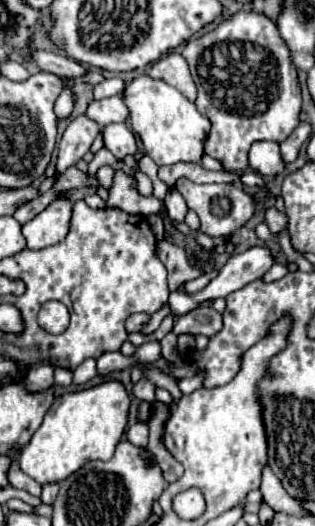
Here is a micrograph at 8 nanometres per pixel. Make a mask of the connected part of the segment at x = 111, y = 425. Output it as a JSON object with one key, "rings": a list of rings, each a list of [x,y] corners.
{"rings":[[[108,380],[94,388],[58,396],[46,412],[42,426],[34,432],[30,444],[22,450],[18,460],[22,472],[40,484],[48,484],[68,478],[90,460],[110,460],[126,430],[130,406],[132,394],[120,380]]]}

